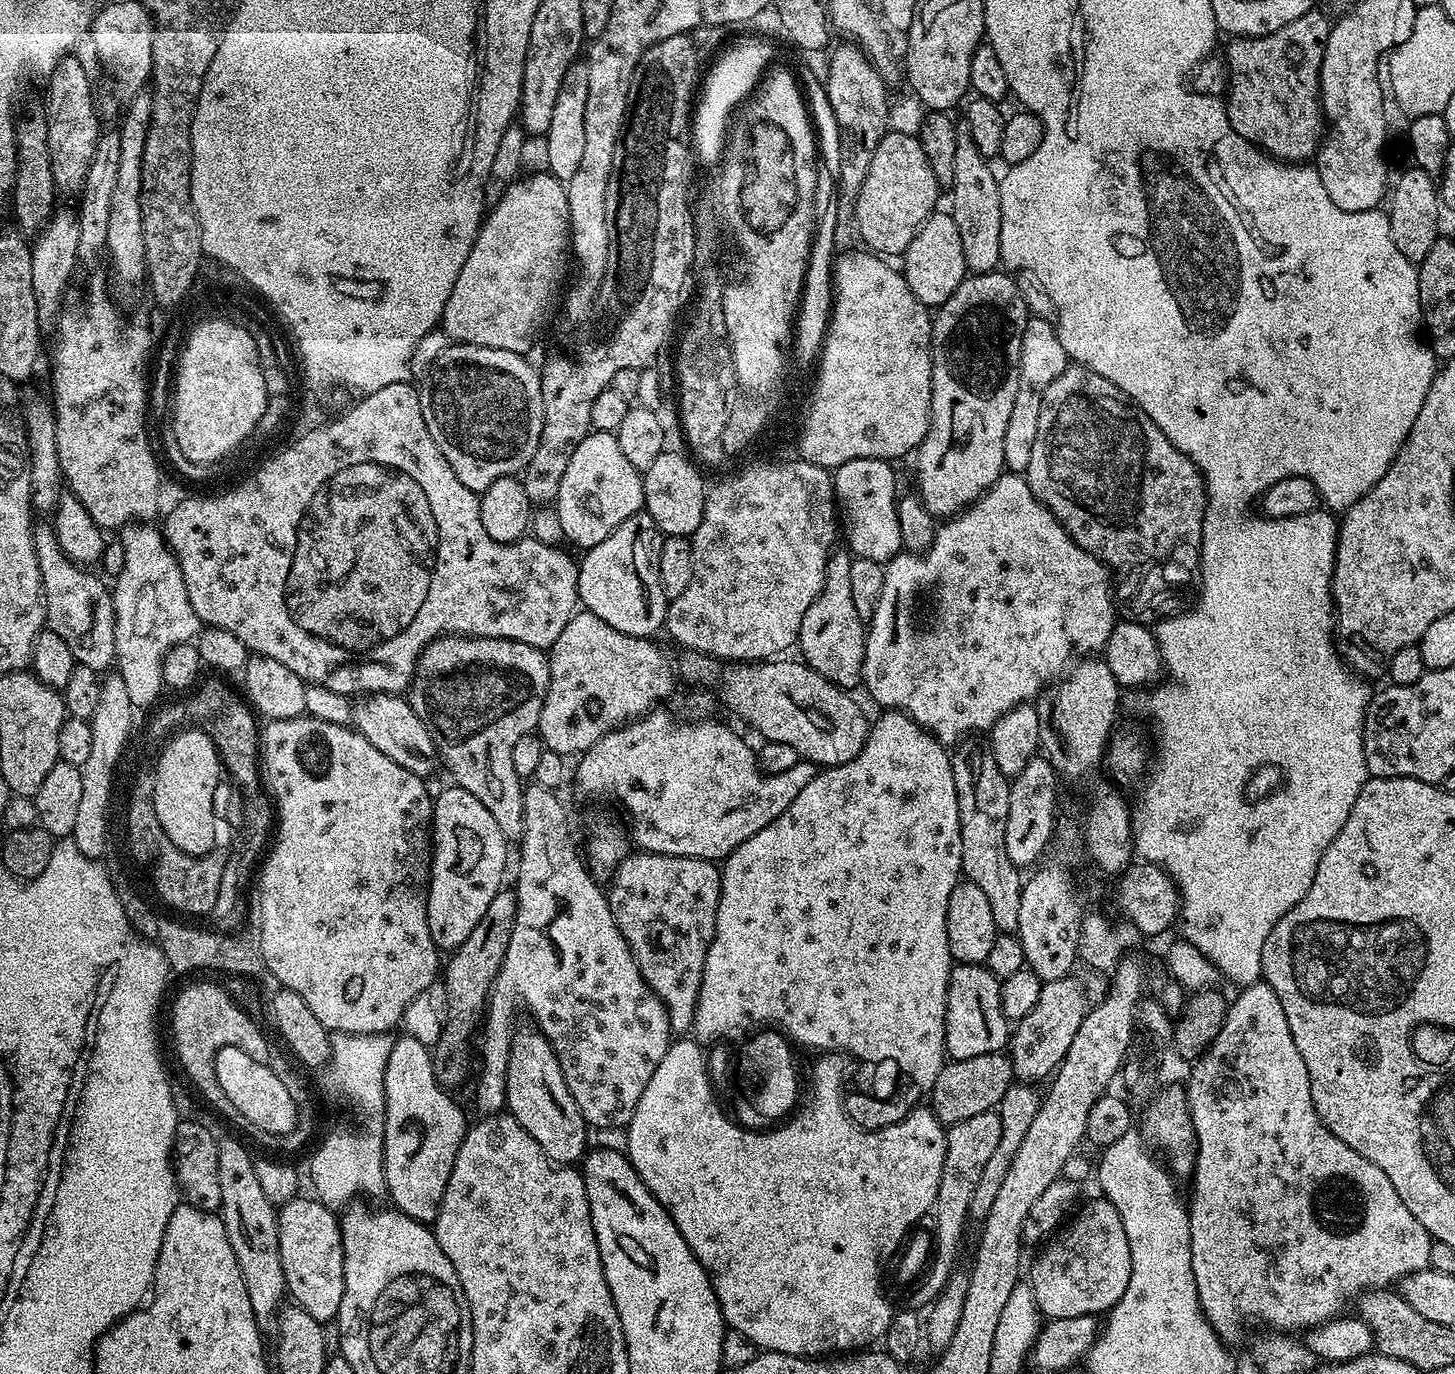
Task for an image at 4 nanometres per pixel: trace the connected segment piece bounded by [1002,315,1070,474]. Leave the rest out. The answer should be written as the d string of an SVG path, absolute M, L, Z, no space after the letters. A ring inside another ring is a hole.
M1029 315L1026 330L1022 330L1018 394L1014 398L1014 410L1010 410L1010 422L1006 425L1006 438L1002 442L1004 466L1009 473L1027 473L1030 450L1038 434L1038 414L1044 388L1050 386L1050 382L1054 382L1054 378L1058 378L1058 374L1062 374L1069 364L1070 357L1066 350L1062 350L1062 342L1056 333L1055 323Z

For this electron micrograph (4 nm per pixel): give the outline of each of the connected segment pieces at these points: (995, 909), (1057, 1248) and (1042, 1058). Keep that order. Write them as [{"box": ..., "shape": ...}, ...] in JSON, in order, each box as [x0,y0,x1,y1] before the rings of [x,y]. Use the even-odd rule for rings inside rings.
[{"box":[951,742,1023,935],"shape":[[[972,742],[957,743],[951,753],[962,834],[961,873],[986,894],[997,931],[1013,935],[1017,928],[1023,881],[1019,867],[1008,857],[1004,842],[1011,783],[998,770],[991,751],[985,745],[983,748],[980,744],[968,743]]]},{"box":[1032,1198,1130,1320],"shape":[[[1103,1198],[1083,1204],[1039,1249],[1040,1257],[1032,1264],[1032,1293],[1041,1317],[1048,1320],[1107,1313],[1130,1282],[1130,1242],[1118,1210]]]},{"box":[1006,978,1089,1082],"shape":[[[1076,978],[1043,981],[1038,1002],[1034,1002],[1030,1012],[1015,1025],[1006,1045],[1006,1055],[1012,1061],[1013,1077],[1020,1082],[1037,1082],[1043,1076],[1051,1077],[1066,1058],[1070,1042],[1074,1042],[1074,1034],[1078,1034],[1078,1026],[1082,1026],[1082,1018],[1089,1007],[1085,985],[1079,984]]]}]

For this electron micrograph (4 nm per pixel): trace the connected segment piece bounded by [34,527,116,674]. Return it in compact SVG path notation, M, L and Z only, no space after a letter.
M37 527L34 539L40 581L44 584L47 627L70 646L77 664L90 666L90 670L101 674L107 673L116 663L116 615L109 585L104 585L105 581L99 575L91 576L87 567L73 564L62 546L58 546L58 538L51 527Z

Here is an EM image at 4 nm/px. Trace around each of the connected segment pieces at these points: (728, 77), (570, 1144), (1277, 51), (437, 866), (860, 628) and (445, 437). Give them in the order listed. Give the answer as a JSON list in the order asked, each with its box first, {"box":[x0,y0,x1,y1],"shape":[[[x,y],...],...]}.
[{"box":[691,40,772,165],"shape":[[[740,40],[726,48],[711,61],[712,69],[709,72],[707,69],[703,77],[702,91],[695,101],[691,123],[691,143],[695,155],[713,165],[724,155],[734,113],[756,91],[772,60],[772,48],[764,40]]]},{"box":[502,1027,590,1166],"shape":[[[531,1027],[516,1028],[511,1033],[507,1072],[502,1081],[503,1099],[507,1111],[522,1126],[522,1130],[526,1130],[526,1134],[530,1134],[530,1138],[542,1146],[553,1164],[572,1166],[585,1155],[590,1144],[590,1132],[578,1102],[567,1088],[562,1066],[551,1042],[540,1032],[539,1027]]]},{"box":[1226,12,1328,162],"shape":[[[1307,12],[1269,36],[1244,38],[1228,48],[1226,107],[1230,126],[1281,162],[1311,161],[1322,143],[1320,63],[1328,28],[1312,24],[1313,18],[1313,13]]]},{"box":[428,787,510,950],"shape":[[[451,787],[435,797],[430,833],[433,850],[428,882],[428,925],[432,940],[440,950],[454,950],[470,938],[470,930],[478,926],[486,906],[502,890],[500,883],[504,880],[510,848],[490,810],[465,788]]]},{"box":[798,550,866,690],"shape":[[[836,550],[828,557],[822,590],[818,598],[810,602],[806,618],[802,618],[798,649],[800,648],[799,655],[803,663],[822,674],[822,678],[840,688],[852,690],[862,680],[866,624],[858,610],[854,610],[854,590],[850,590],[850,566],[853,557],[847,551],[844,552]]]},{"box":[418,343,542,492],"shape":[[[449,343],[442,354],[428,367],[428,373],[422,377],[418,384],[420,394],[420,405],[422,406],[422,418],[426,418],[426,430],[430,430],[430,438],[438,446],[438,450],[450,462],[458,482],[466,486],[471,492],[485,492],[498,478],[516,476],[523,473],[524,467],[534,458],[534,450],[538,450],[538,438],[542,434],[542,386],[540,385],[540,373],[521,353],[511,352],[510,350],[498,350],[490,346],[474,346],[473,344]]]}]

